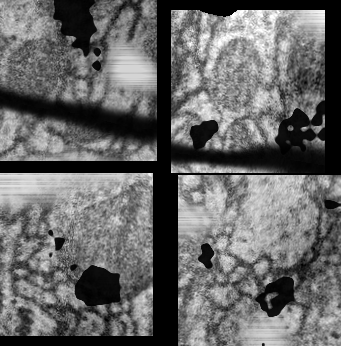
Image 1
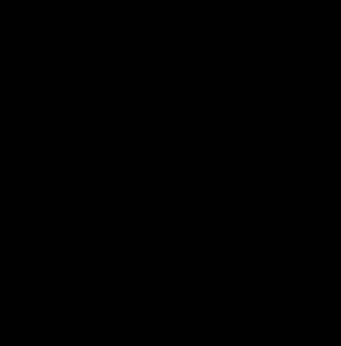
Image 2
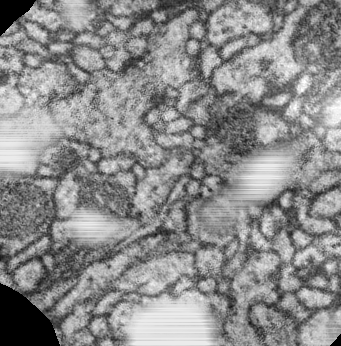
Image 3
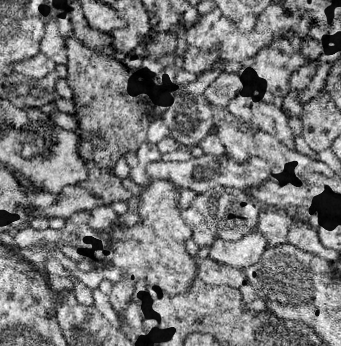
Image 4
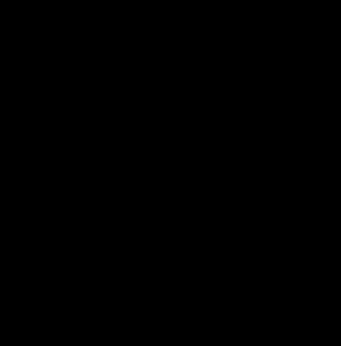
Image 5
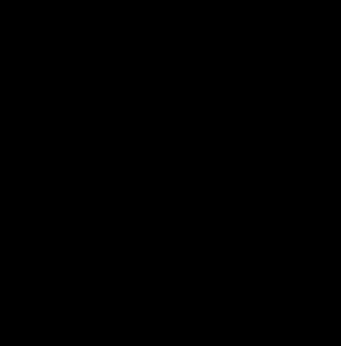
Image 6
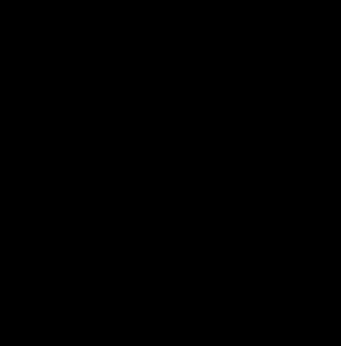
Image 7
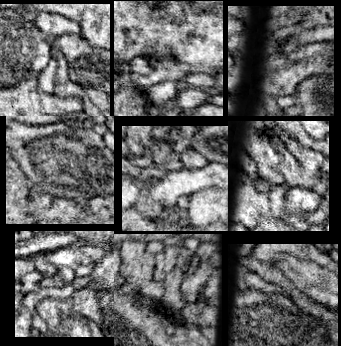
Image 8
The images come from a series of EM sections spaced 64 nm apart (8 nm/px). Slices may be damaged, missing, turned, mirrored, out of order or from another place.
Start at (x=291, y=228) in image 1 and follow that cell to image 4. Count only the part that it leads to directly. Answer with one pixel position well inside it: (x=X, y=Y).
(x=153, y=253)

